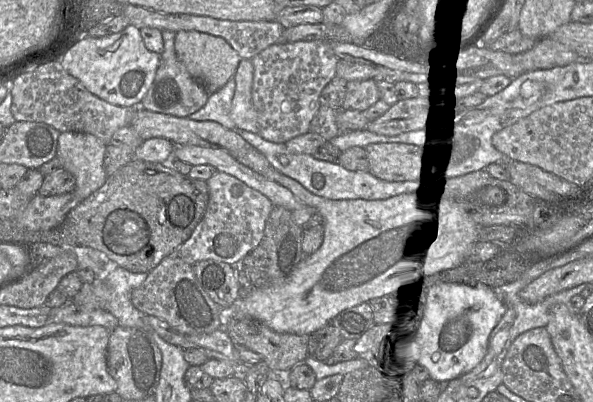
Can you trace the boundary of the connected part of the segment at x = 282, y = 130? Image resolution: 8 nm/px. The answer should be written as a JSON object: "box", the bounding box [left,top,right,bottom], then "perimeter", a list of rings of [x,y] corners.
{"box":[252,40,338,144],"perimeter":[[[327,40],[275,43],[253,57],[252,104],[257,113],[258,134],[267,141],[285,144],[307,133],[319,110],[321,91],[336,76],[338,62]]]}

